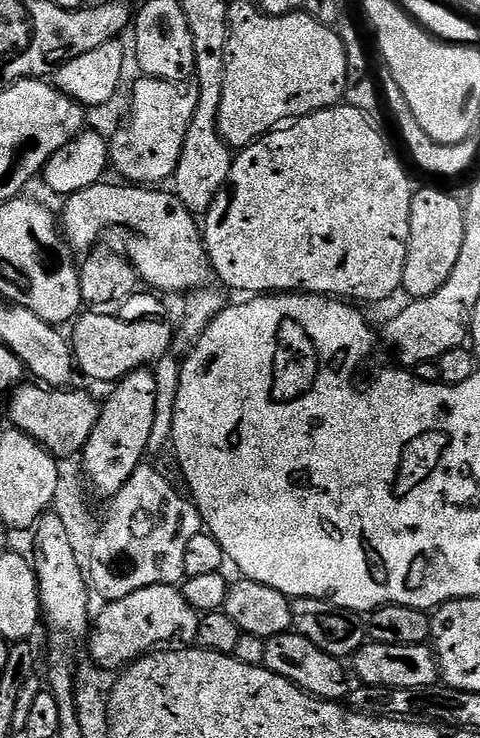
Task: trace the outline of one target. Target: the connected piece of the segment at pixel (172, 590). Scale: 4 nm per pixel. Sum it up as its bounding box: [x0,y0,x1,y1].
[87,585,201,670]

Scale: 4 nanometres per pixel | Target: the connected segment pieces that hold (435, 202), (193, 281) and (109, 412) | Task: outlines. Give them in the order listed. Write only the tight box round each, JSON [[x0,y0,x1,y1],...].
[[402,188,464,300],[62,183,210,294],[82,367,158,498]]

